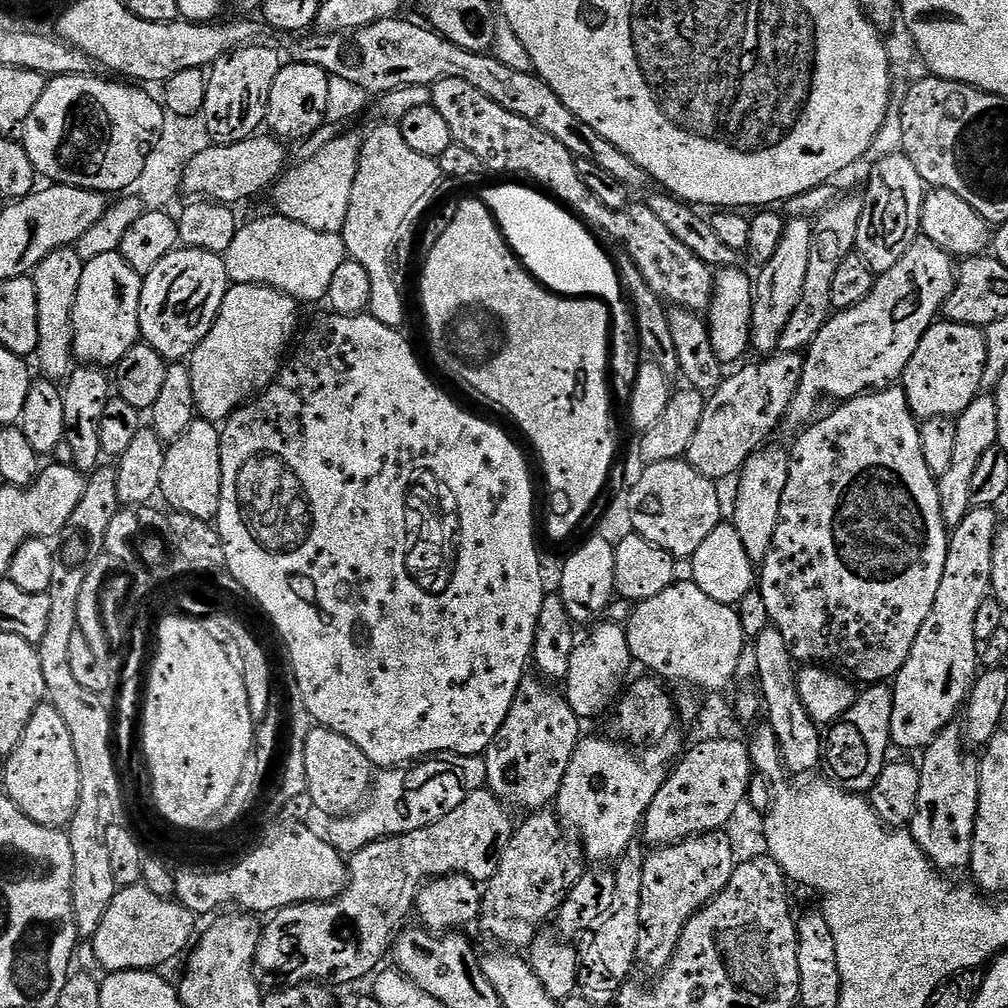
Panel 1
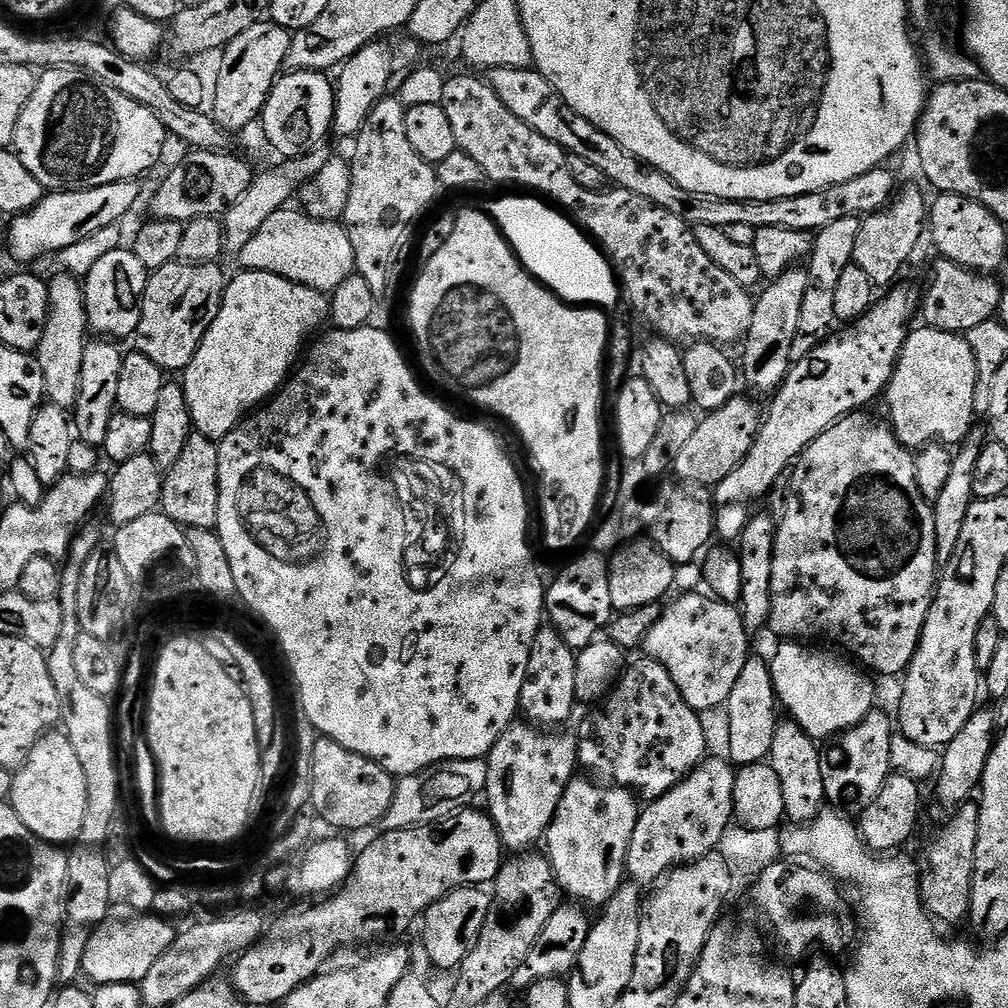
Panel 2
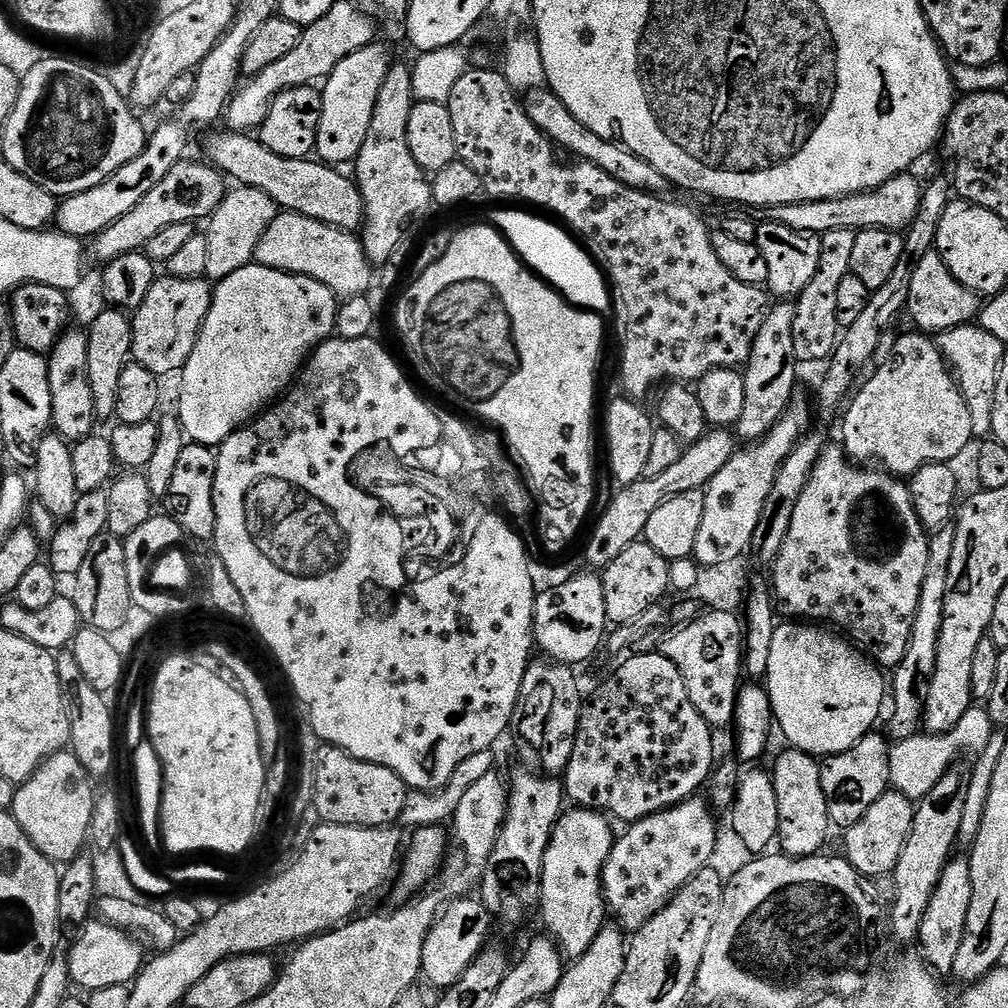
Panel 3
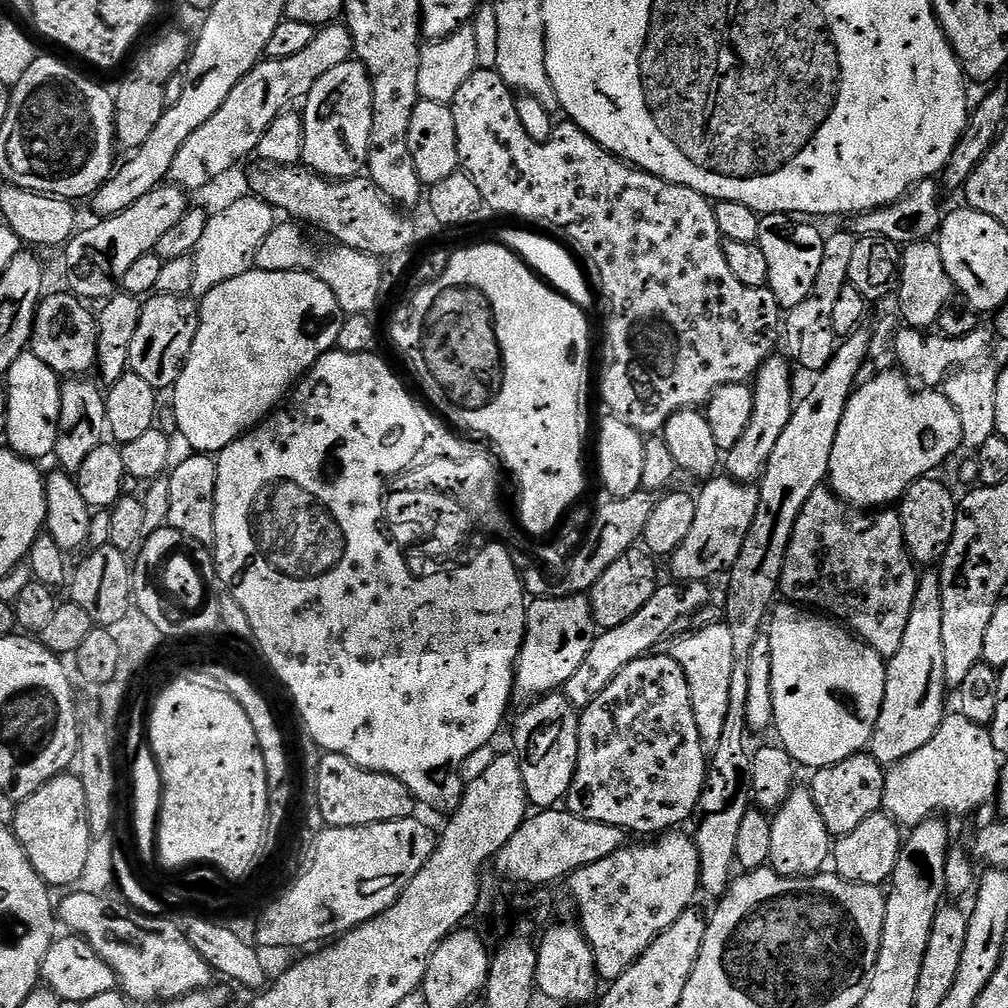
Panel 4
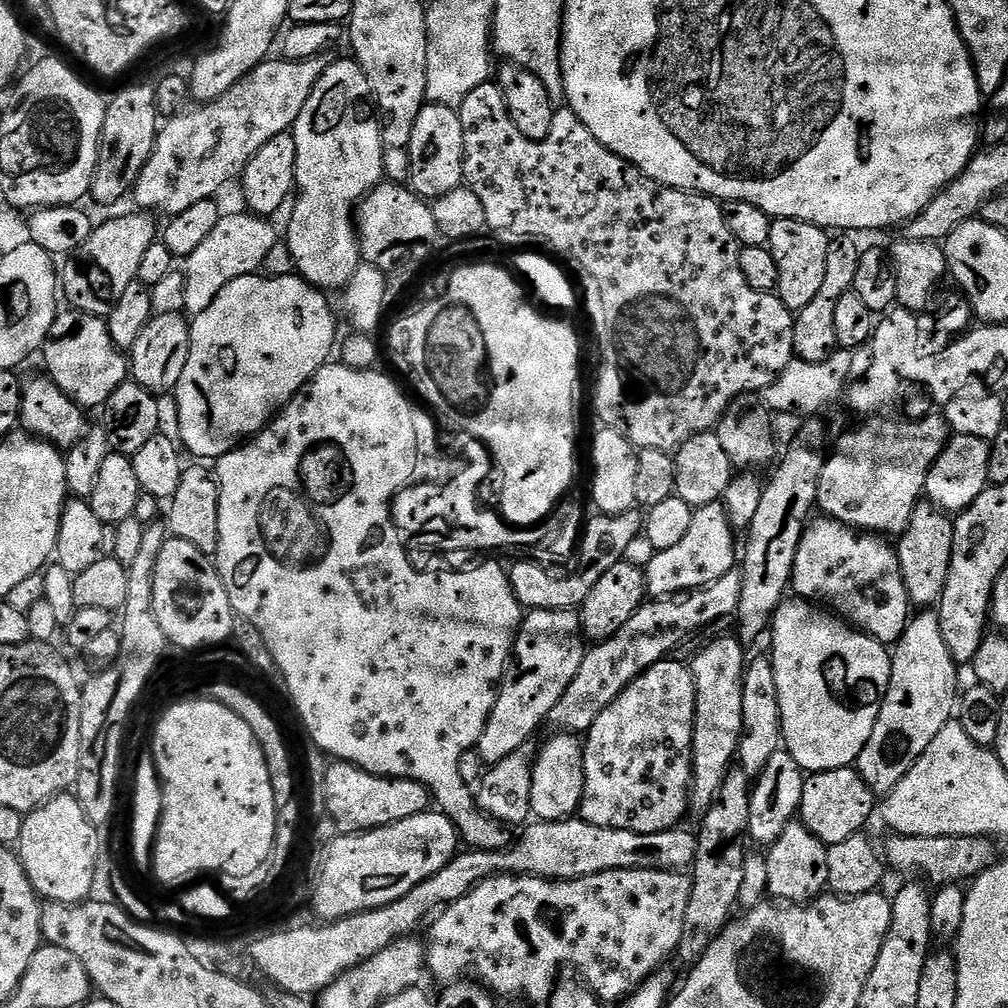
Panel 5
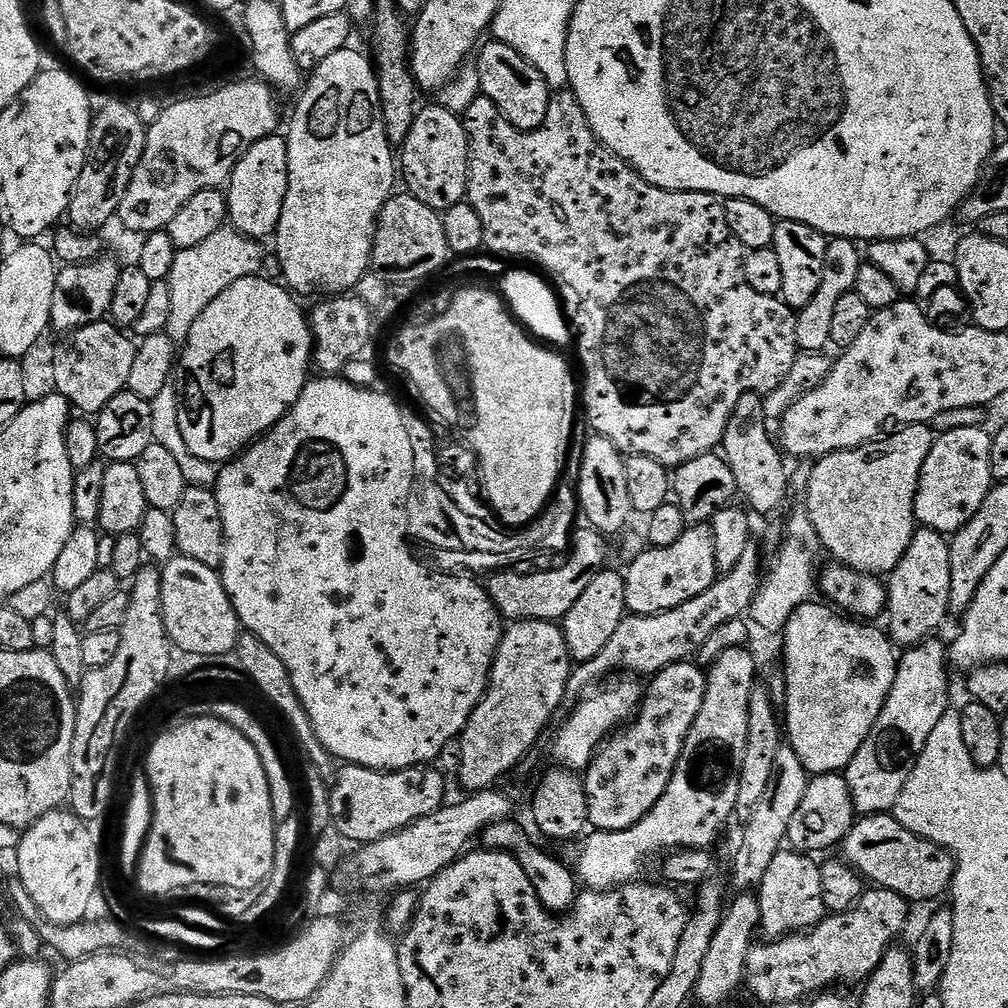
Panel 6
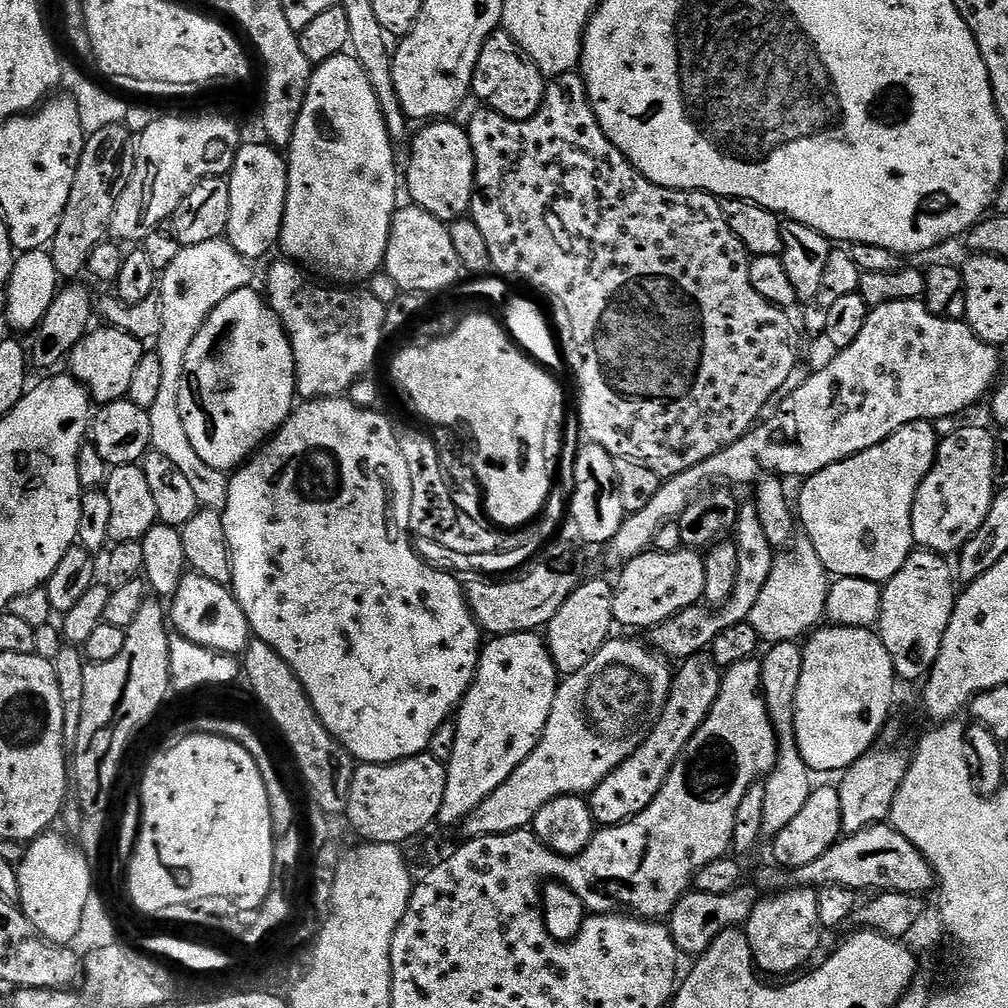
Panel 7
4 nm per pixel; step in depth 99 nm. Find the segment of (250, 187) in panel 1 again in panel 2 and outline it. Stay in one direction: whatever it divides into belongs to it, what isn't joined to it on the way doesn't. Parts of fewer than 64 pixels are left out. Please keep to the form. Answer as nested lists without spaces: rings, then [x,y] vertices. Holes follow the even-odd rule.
[[[192,150],[184,161],[171,169],[168,177],[155,189],[151,215],[157,220],[203,220],[216,218],[252,185],[254,169],[240,156],[231,156],[228,150]]]

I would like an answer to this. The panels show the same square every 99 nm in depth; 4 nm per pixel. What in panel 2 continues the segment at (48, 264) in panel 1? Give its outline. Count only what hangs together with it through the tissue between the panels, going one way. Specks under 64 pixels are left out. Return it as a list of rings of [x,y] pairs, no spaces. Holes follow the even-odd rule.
[[[65,270],[57,273],[53,280],[47,281],[48,321],[42,342],[38,342],[34,355],[38,366],[42,366],[45,397],[53,404],[72,410],[76,407],[82,382],[82,350],[89,339],[90,329],[81,277],[73,276]]]

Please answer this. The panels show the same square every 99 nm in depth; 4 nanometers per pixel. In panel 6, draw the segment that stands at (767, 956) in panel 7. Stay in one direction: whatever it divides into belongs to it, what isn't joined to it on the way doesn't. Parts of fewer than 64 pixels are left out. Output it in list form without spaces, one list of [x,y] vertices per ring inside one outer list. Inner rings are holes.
[[[781,850],[770,862],[766,878],[762,878],[758,889],[760,898],[760,919],[758,927],[765,932],[769,941],[781,940],[784,936],[794,936],[821,924],[826,915],[822,894],[822,874],[820,864],[811,855],[795,850]]]

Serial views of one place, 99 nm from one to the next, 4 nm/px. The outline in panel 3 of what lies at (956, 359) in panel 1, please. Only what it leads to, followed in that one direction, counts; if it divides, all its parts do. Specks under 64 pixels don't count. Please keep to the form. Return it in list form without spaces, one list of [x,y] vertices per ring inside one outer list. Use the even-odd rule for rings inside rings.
[[[911,330],[905,336],[900,336],[892,344],[892,357],[865,382],[864,385],[859,385],[858,391],[851,397],[850,403],[847,405],[848,413],[844,416],[844,440],[842,439],[842,447],[844,453],[848,455],[848,459],[861,465],[876,465],[883,471],[891,472],[893,476],[899,476],[901,478],[911,478],[918,469],[927,464],[943,464],[945,462],[955,461],[955,456],[967,446],[968,443],[974,440],[971,428],[971,416],[970,410],[967,409],[967,404],[964,401],[963,394],[960,392],[960,388],[956,382],[955,375],[948,361],[944,359],[944,356],[940,353],[935,339],[931,335],[921,334],[919,331]]]

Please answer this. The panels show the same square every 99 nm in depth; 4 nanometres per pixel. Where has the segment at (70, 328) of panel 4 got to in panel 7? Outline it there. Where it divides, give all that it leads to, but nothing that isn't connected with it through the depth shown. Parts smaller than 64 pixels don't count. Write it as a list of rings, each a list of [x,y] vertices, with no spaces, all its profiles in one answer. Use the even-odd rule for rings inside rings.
[[[103,327],[85,331],[84,337],[66,357],[67,371],[87,388],[89,396],[100,406],[127,397],[134,370],[138,370],[138,362],[146,355],[145,345],[138,338],[126,334],[126,330]]]

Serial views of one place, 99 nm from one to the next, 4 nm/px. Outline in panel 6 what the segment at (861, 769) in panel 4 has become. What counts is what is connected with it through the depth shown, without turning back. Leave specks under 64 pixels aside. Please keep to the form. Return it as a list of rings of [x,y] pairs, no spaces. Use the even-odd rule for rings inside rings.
[[[822,772],[813,775],[806,786],[806,794],[798,805],[794,819],[790,821],[790,830],[786,841],[789,849],[805,854],[817,854],[827,848],[839,845],[852,831],[858,813],[848,785],[847,775],[840,772]]]

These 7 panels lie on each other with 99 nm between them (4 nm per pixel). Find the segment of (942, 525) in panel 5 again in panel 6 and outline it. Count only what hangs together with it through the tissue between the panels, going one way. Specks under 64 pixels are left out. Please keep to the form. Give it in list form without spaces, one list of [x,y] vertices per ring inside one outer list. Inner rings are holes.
[[[917,527],[916,532],[912,535],[912,541],[902,558],[902,562],[898,562],[898,566],[886,580],[888,590],[888,607],[886,609],[886,621],[888,620],[888,624],[886,623],[886,631],[893,645],[907,650],[915,644],[923,644],[925,640],[935,637],[939,633],[936,631],[943,626],[944,619],[950,616],[951,549],[952,545],[945,533]]]

